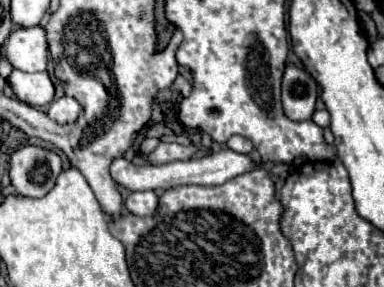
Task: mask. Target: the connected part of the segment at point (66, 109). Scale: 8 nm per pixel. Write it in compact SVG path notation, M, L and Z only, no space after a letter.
M60 97L60 99L54 99L50 105L48 105L48 117L56 123L74 123L80 115L80 105L76 99L72 97Z

